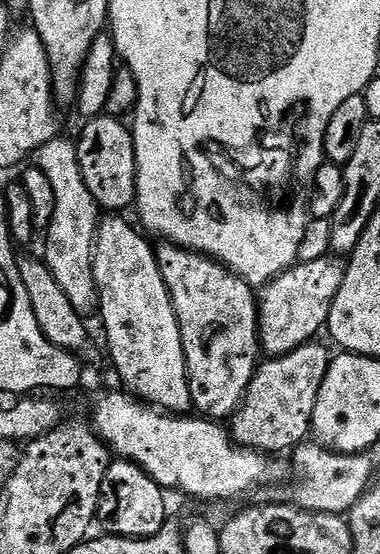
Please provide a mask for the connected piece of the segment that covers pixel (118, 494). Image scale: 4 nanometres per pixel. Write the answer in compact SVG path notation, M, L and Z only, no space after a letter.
M109 461L108 471L102 480L98 496L96 522L103 533L117 538L149 538L154 536L169 521L168 506L164 503L165 491L146 471L135 462Z

